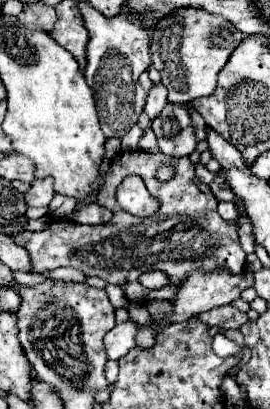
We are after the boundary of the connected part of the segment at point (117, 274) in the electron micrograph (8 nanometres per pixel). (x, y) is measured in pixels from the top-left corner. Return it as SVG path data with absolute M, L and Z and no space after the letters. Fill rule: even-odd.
M144 150L120 152L120 156L112 160L108 174L102 178L100 192L104 192L104 198L116 198L116 186L130 174L138 174L144 184L150 186L150 194L160 204L158 212L148 218L138 218L124 212L122 208L116 208L108 224L84 226L68 220L58 220L40 232L22 232L16 242L30 252L36 272L74 266L86 276L98 276L110 284L120 286L130 302L138 304L174 298L178 292L176 282L180 284L194 270L214 272L216 268L226 268L232 274L242 274L246 266L246 252L238 242L236 222L228 222L218 216L218 200L214 202L216 196L206 184L196 178L194 166L188 158L162 158L162 154ZM160 164L170 164L176 170L176 174L166 182L160 182L156 178ZM148 270L166 272L174 284L162 290L144 288L138 278Z

